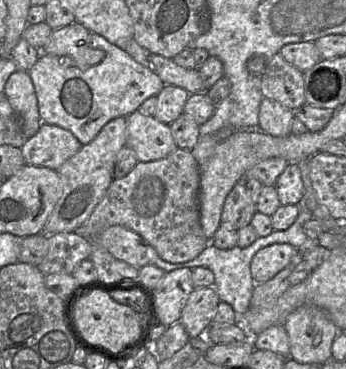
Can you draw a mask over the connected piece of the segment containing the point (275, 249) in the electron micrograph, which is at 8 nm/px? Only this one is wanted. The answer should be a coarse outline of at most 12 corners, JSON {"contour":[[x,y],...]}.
{"contour":[[288,243],[261,248],[250,264],[256,284],[272,279],[295,260]]}

